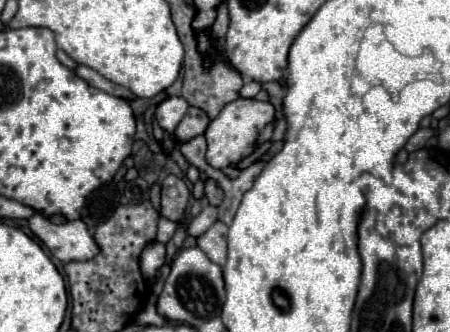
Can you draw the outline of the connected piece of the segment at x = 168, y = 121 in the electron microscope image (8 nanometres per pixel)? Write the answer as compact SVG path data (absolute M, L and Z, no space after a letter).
M168 97L168 99L164 99L156 107L156 121L158 121L158 125L172 133L176 129L176 125L180 123L180 119L186 115L188 107L190 105L182 97Z

